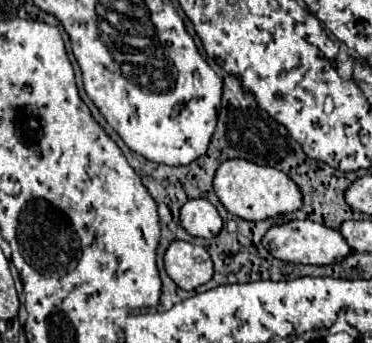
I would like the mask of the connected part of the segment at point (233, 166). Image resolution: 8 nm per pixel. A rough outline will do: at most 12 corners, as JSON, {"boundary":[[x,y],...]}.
{"boundary":[[224,160],[214,192],[246,220],[302,206],[298,186],[280,170]]}

